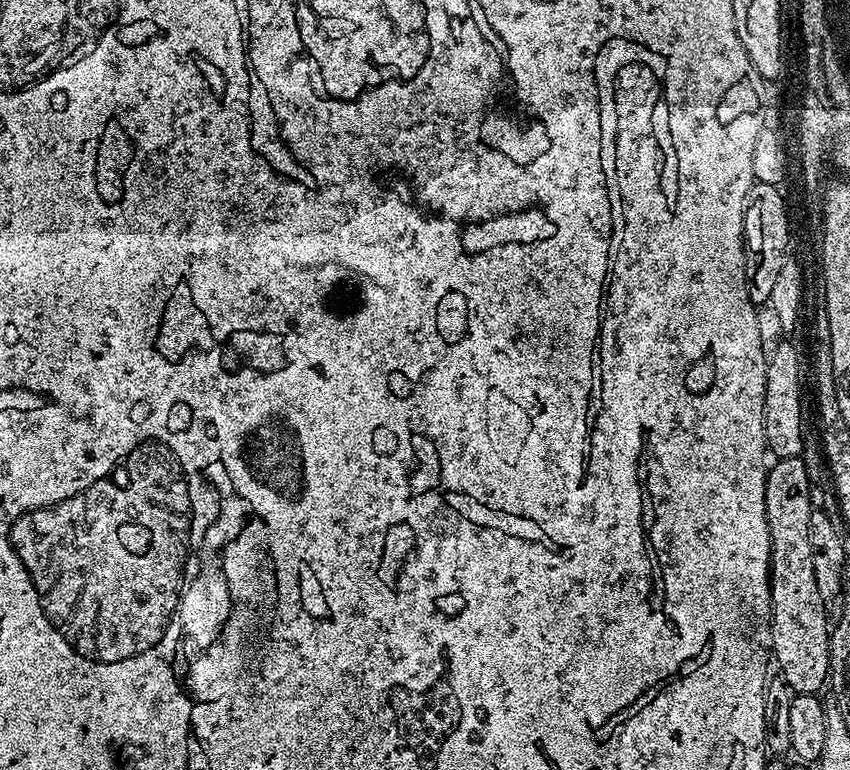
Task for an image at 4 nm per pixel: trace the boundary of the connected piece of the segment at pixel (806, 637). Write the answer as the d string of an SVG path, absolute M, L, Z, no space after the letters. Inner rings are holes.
M800 456L782 457L767 469L766 478L766 518L770 530L772 562L770 583L772 585L772 642L770 645L774 664L780 667L779 675L796 694L816 694L820 687L830 680L830 616L829 609L818 594L817 579L814 578L813 559L810 554L810 516L812 503L812 480L808 468Z

